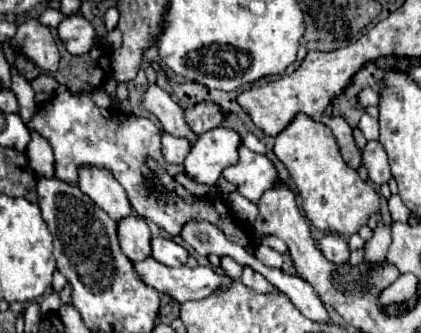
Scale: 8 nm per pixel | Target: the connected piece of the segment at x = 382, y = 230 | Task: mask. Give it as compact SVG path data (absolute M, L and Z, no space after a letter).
M379 223L373 231L373 237L369 241L365 241L365 263L383 263L385 261L385 255L387 255L387 249L389 249L389 243L391 243L391 231L389 231L391 225L387 223Z

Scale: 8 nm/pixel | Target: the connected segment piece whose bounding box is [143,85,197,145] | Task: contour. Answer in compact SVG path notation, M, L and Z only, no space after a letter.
M151 85L147 89L147 93L145 93L145 101L143 103L161 121L165 133L189 139L191 145L197 141L197 135L189 129L189 125L183 119L183 109L171 99L169 93L159 89L157 85Z

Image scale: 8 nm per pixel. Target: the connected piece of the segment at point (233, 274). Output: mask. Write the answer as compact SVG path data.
M223 257L221 259L221 269L225 269L225 273L231 279L239 279L241 277L241 271L243 271L243 267L239 263L235 263L231 257Z

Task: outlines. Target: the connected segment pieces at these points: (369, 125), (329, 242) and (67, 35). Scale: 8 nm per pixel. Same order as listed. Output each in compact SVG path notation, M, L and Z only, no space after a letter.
M363 113L361 121L359 121L359 129L363 131L363 135L365 135L365 139L367 139L367 141L379 139L379 123L377 123L377 119L373 119L371 115Z
M325 235L319 241L319 249L323 251L323 255L331 261L331 263L345 263L349 259L349 247L347 241L337 237L337 235Z
M83 15L65 17L57 27L57 35L71 55L83 55L95 45L95 29Z

